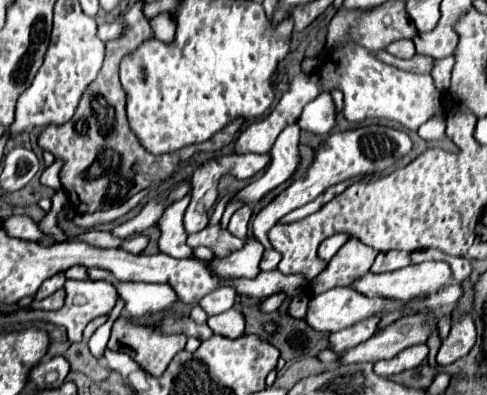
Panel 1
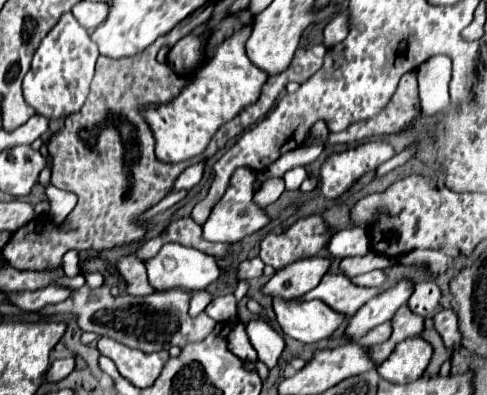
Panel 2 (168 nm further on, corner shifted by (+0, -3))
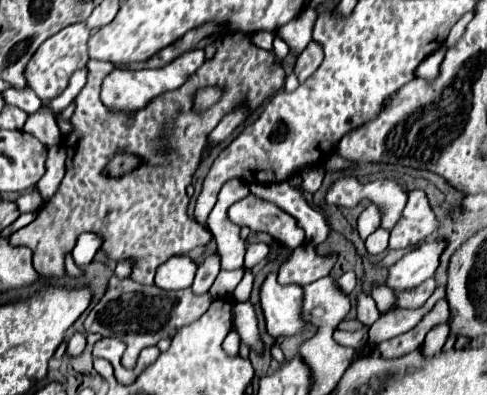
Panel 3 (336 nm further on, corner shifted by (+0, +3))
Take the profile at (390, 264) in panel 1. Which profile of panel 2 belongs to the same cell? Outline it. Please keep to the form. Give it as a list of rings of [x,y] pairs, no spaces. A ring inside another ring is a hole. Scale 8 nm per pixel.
[[[377,269],[375,273],[363,273],[351,279],[355,285],[363,285],[363,287],[381,287],[387,283],[387,273],[383,269]]]

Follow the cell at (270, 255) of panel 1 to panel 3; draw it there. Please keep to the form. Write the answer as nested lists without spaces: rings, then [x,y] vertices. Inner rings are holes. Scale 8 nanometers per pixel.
[[[221,269],[221,273],[217,275],[215,283],[209,289],[209,295],[213,299],[225,299],[225,297],[229,297],[233,293],[233,289],[237,287],[237,283],[241,281],[241,277],[243,277],[243,269],[235,269],[235,271]]]

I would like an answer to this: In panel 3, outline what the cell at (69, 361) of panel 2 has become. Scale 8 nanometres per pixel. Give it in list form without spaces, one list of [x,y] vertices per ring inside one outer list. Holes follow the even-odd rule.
[[[75,333],[69,343],[67,343],[67,355],[79,355],[83,353],[87,341],[85,341],[85,333]]]

